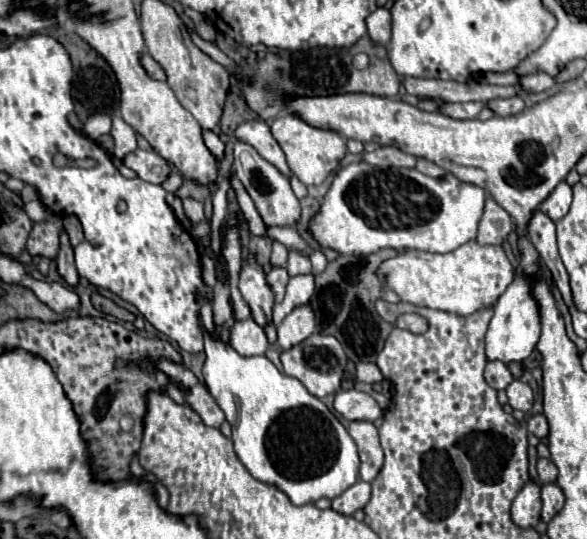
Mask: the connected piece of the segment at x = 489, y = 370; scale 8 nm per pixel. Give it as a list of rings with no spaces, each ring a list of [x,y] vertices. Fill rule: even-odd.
[[[488,361],[486,363],[484,377],[486,377],[488,385],[494,387],[494,389],[504,389],[514,379],[512,373],[508,371],[508,367],[504,363],[498,363],[498,361]]]

